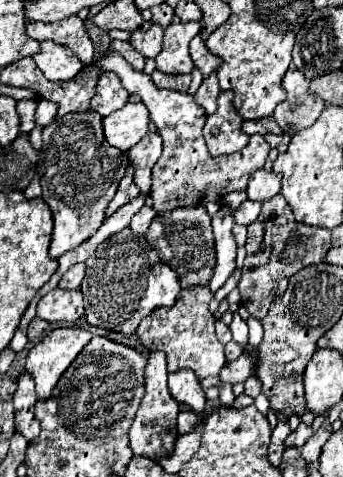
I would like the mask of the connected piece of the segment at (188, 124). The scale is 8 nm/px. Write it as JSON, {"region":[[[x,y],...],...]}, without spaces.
{"region":[[[105,52],[97,64],[103,70],[115,72],[121,80],[121,84],[127,88],[127,92],[141,96],[143,104],[147,106],[153,124],[157,126],[159,136],[163,138],[163,154],[153,166],[153,184],[151,184],[151,198],[153,198],[153,210],[157,214],[163,214],[167,210],[183,207],[205,206],[207,202],[217,202],[225,192],[235,190],[247,190],[249,174],[263,168],[269,144],[261,134],[251,136],[249,144],[229,156],[217,156],[213,158],[207,152],[205,140],[203,140],[203,124],[205,124],[205,110],[195,102],[195,96],[181,94],[177,90],[159,90],[151,76],[145,72],[133,70],[119,54]]]}

